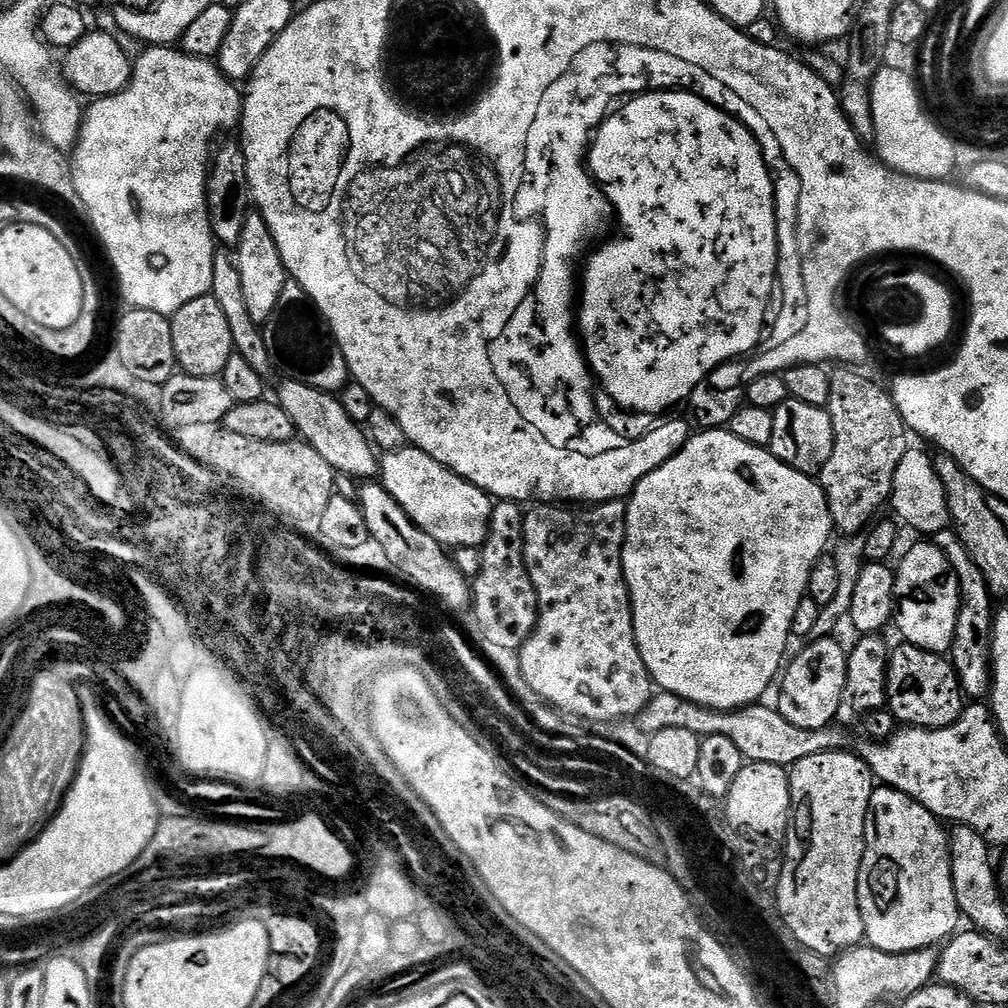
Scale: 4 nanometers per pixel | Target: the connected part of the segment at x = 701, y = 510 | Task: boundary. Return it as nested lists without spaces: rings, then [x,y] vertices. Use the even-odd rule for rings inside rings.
[[[710,428],[697,431],[695,434],[697,436],[690,437],[685,444],[681,443],[679,447],[677,447],[676,453],[673,454],[665,464],[658,466],[658,470],[646,474],[646,478],[639,480],[636,483],[636,489],[633,490],[630,499],[627,501],[628,529],[626,530],[626,538],[624,539],[624,580],[628,584],[628,597],[632,600],[632,621],[634,622],[636,645],[642,654],[642,662],[646,662],[646,670],[652,675],[653,681],[655,681],[663,691],[678,694],[682,698],[686,698],[695,704],[701,704],[707,708],[716,708],[720,712],[731,712],[735,709],[747,708],[748,705],[757,703],[757,701],[763,697],[760,695],[771,686],[772,679],[774,679],[774,684],[777,677],[781,675],[782,665],[785,663],[784,651],[787,650],[788,640],[790,641],[790,637],[792,636],[794,613],[798,610],[798,602],[802,602],[802,598],[808,595],[810,570],[814,570],[818,558],[829,551],[830,543],[828,544],[828,539],[834,536],[834,529],[832,527],[832,519],[830,518],[830,506],[826,502],[824,487],[820,484],[819,479],[807,476],[798,470],[794,470],[790,466],[786,466],[786,462],[779,460],[768,448],[750,446],[750,442],[742,442],[742,438],[734,438],[734,434],[728,431],[727,428]]]

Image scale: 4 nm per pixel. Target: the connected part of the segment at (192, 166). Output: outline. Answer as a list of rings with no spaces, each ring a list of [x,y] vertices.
[[[152,46],[135,57],[132,65],[132,81],[124,88],[124,91],[113,96],[101,96],[95,102],[89,103],[92,105],[87,105],[76,150],[70,156],[71,182],[75,199],[84,203],[84,208],[88,211],[88,220],[92,223],[93,230],[100,235],[105,250],[108,251],[108,260],[116,271],[116,280],[120,283],[120,292],[124,295],[125,305],[142,310],[154,310],[169,318],[178,310],[182,310],[186,302],[194,302],[194,298],[202,298],[212,291],[214,258],[218,245],[216,239],[212,237],[206,198],[208,170],[214,155],[214,144],[211,144],[211,140],[227,128],[235,129],[240,123],[242,111],[241,89],[236,89],[239,87],[229,80],[213,61],[190,56],[183,50],[175,52],[176,50],[172,46]]]

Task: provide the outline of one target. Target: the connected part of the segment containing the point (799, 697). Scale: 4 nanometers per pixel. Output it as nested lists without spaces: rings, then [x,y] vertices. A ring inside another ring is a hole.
[[[836,638],[812,640],[790,663],[783,669],[780,684],[780,704],[778,711],[794,726],[802,726],[806,730],[827,728],[836,720],[836,711],[842,702],[842,694],[846,690],[848,677],[848,652],[836,641]]]

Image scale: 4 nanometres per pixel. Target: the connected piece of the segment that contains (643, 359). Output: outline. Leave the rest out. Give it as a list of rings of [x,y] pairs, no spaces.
[[[650,96],[632,104],[621,117],[616,117],[596,135],[595,155],[586,159],[586,167],[608,201],[611,211],[616,212],[620,233],[609,244],[604,244],[588,260],[584,268],[584,285],[578,288],[578,336],[582,341],[584,358],[590,359],[596,371],[603,377],[609,392],[620,404],[628,408],[647,409],[655,417],[672,408],[672,400],[680,396],[691,397],[692,391],[709,379],[715,368],[727,360],[747,357],[757,351],[764,332],[764,319],[768,316],[768,303],[778,288],[777,264],[779,262],[779,230],[776,228],[776,185],[768,162],[759,144],[745,135],[744,129],[732,120],[721,116],[721,109],[702,104],[692,96]]]

